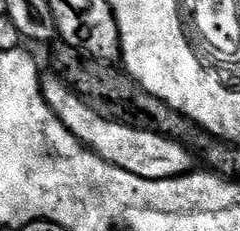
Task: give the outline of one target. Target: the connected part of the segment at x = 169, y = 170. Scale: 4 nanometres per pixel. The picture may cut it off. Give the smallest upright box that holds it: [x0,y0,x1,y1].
[41,75,195,179]

